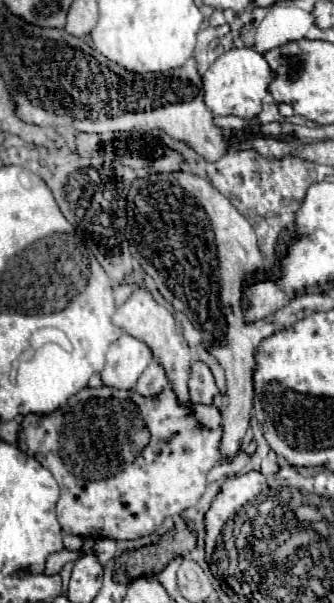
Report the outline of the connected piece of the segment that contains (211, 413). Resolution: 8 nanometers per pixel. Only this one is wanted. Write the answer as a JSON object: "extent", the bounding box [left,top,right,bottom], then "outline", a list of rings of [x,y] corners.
{"extent":[193,405,221,429],"outline":[[[195,405],[193,407],[197,419],[209,427],[209,429],[215,429],[221,425],[221,411],[215,407],[215,405]]]}

